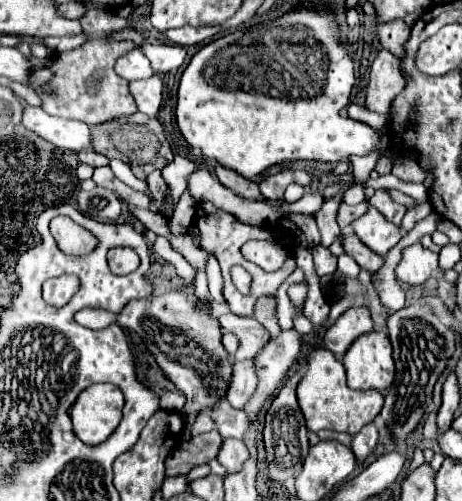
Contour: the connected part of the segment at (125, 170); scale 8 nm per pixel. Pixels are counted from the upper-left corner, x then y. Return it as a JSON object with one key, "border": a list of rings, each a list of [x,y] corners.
{"border":[[[111,159],[109,161],[109,167],[112,169],[115,176],[121,181],[123,181],[126,185],[140,192],[145,192],[148,190],[148,185],[146,181],[139,180],[133,172],[131,171],[131,167],[126,163],[123,163],[118,159]]]}

